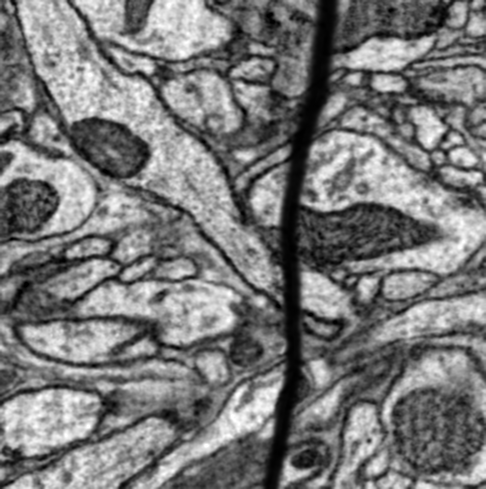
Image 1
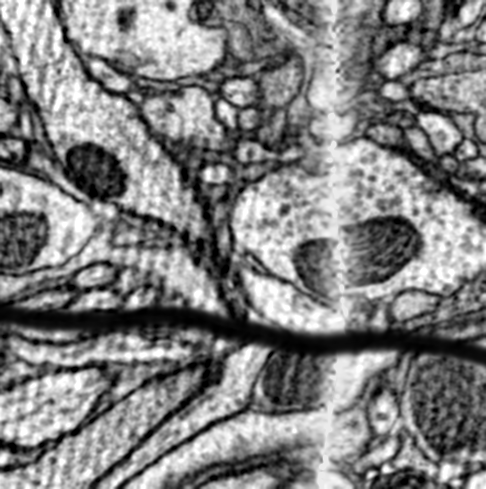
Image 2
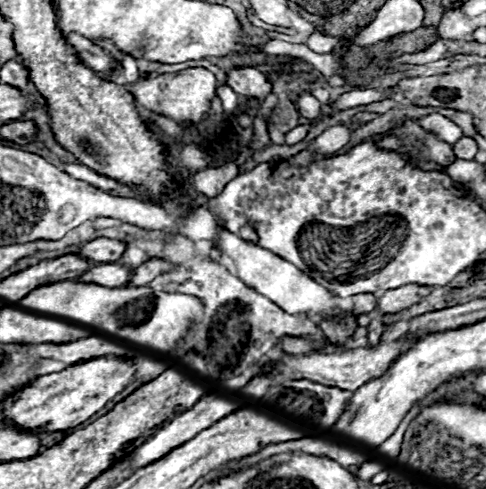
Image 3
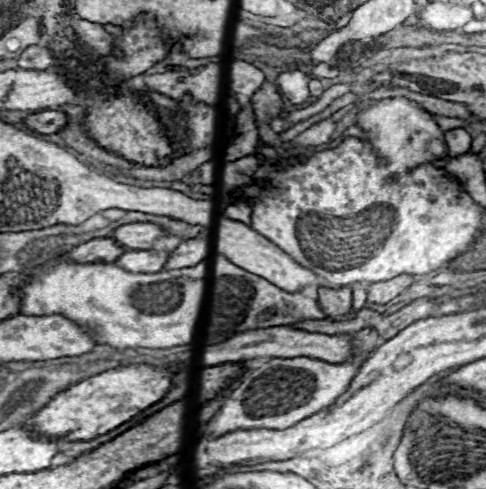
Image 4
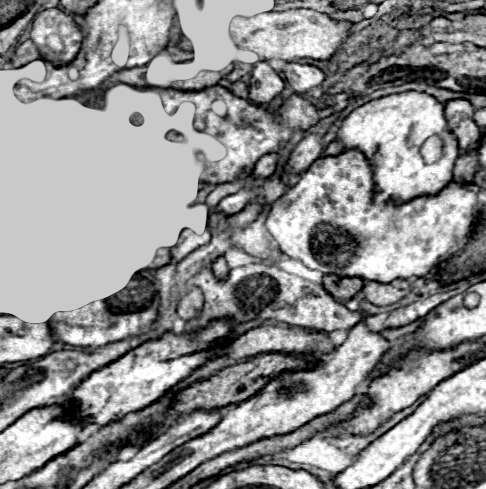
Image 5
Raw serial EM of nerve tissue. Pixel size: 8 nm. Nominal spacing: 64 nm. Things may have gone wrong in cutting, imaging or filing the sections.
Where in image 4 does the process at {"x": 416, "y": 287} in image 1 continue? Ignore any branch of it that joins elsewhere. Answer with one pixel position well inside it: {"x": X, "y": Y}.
{"x": 381, "y": 293}

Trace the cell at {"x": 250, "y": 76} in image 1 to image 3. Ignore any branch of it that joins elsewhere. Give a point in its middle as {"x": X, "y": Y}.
{"x": 248, "y": 82}

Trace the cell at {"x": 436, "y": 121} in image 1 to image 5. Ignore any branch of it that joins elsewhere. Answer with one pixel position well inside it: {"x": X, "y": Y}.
{"x": 484, "y": 117}

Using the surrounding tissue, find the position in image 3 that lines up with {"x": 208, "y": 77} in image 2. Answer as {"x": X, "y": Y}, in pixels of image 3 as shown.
{"x": 207, "y": 60}

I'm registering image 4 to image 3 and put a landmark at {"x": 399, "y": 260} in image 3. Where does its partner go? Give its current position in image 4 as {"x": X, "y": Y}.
{"x": 392, "y": 250}

